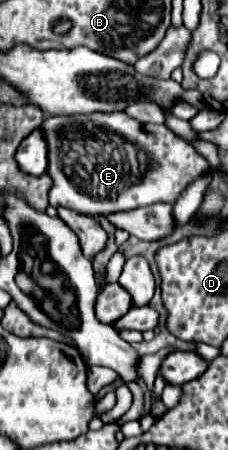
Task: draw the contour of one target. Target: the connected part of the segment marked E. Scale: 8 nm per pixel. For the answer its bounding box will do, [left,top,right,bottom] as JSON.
[44,112,210,216]

